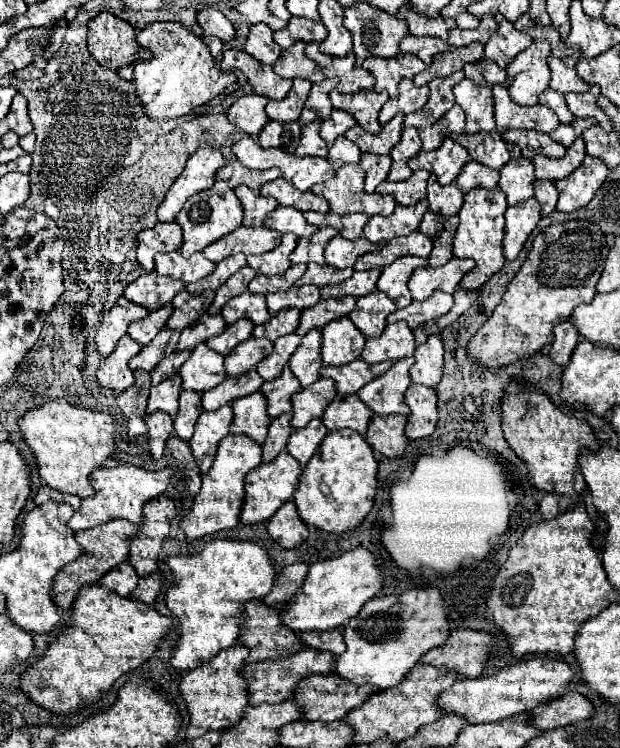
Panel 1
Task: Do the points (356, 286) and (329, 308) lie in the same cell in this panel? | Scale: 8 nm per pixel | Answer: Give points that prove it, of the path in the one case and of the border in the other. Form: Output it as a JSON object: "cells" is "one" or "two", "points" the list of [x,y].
{"cells":"two","points":[[322,298],[332,299],[346,296],[353,296],[357,298]]}

